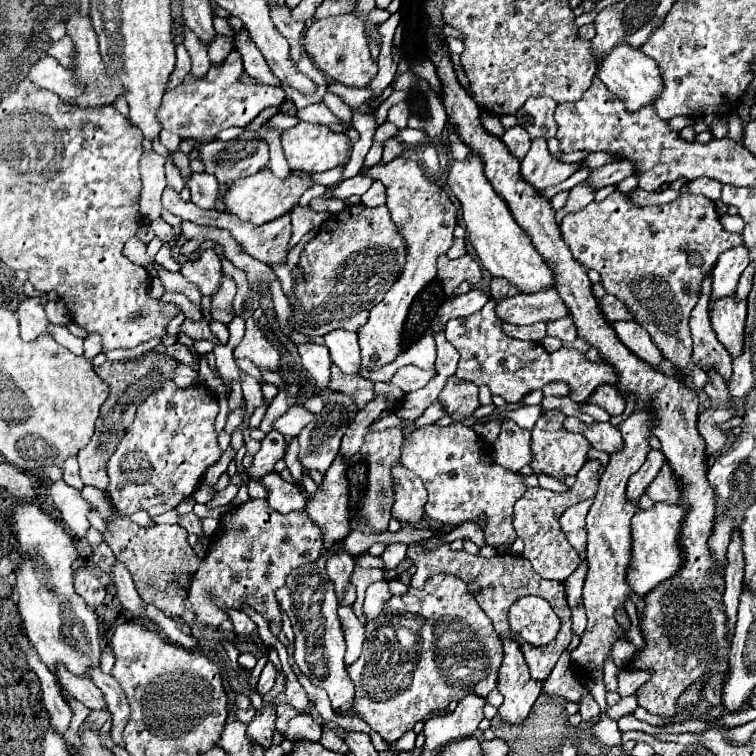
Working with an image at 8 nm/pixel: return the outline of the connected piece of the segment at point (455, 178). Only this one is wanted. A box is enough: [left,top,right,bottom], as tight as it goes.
[446,155,554,293]

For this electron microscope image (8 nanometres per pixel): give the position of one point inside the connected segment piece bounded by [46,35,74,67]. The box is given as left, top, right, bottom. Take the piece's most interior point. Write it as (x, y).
(61, 50)

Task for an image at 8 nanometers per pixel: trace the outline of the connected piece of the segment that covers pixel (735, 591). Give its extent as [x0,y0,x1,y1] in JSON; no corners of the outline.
[724,525,744,639]

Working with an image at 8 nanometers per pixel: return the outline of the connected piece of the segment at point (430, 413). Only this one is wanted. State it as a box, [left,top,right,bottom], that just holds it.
[414,400,449,428]

